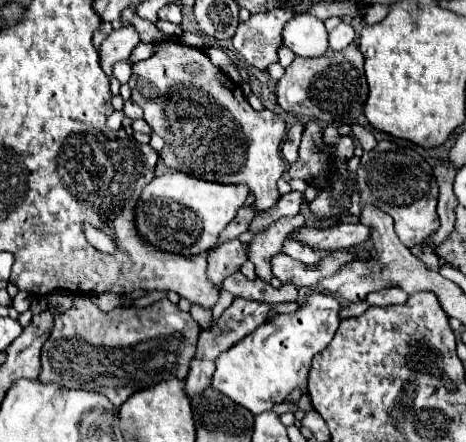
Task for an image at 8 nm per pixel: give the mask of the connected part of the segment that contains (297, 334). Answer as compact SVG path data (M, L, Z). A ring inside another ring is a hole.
M319 291L311 293L299 311L273 317L235 343L229 351L221 353L217 357L217 371L211 387L233 399L237 405L249 409L253 415L283 403L295 387L305 389L313 355L333 339L339 327L339 309L341 305L333 295Z

